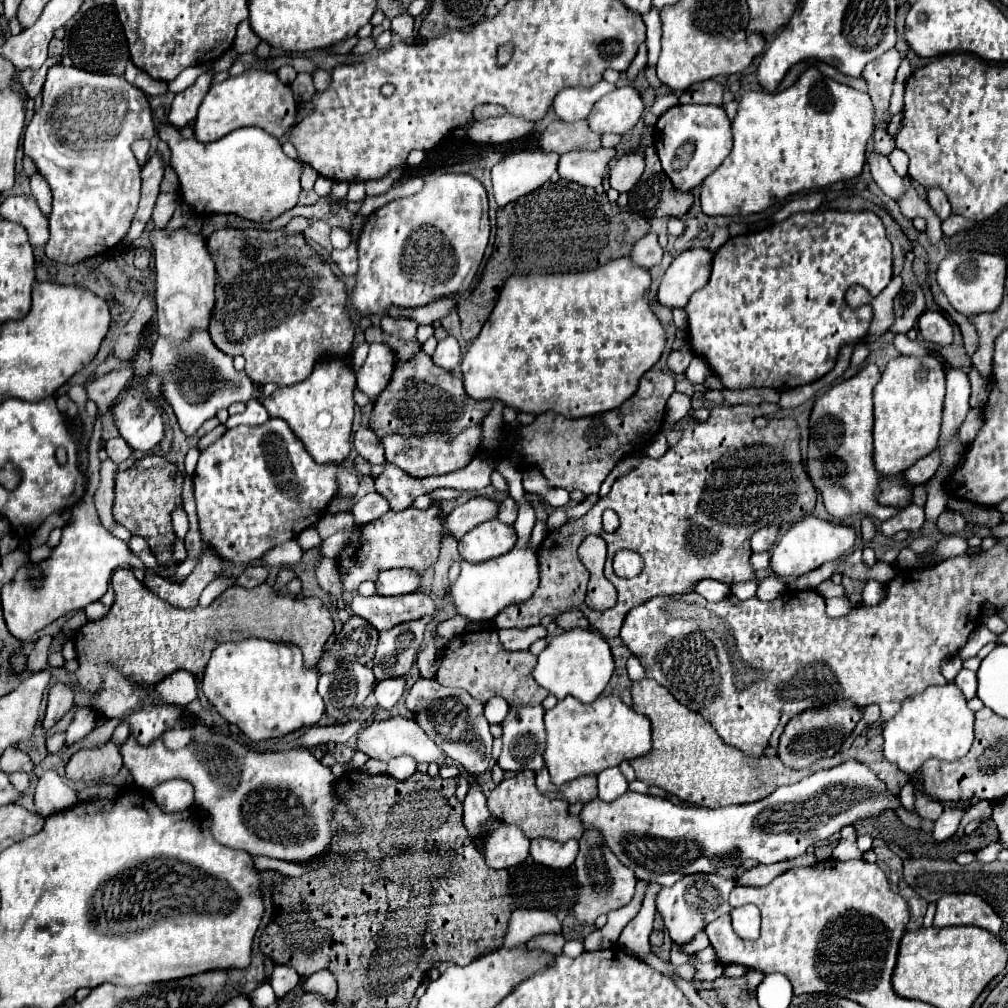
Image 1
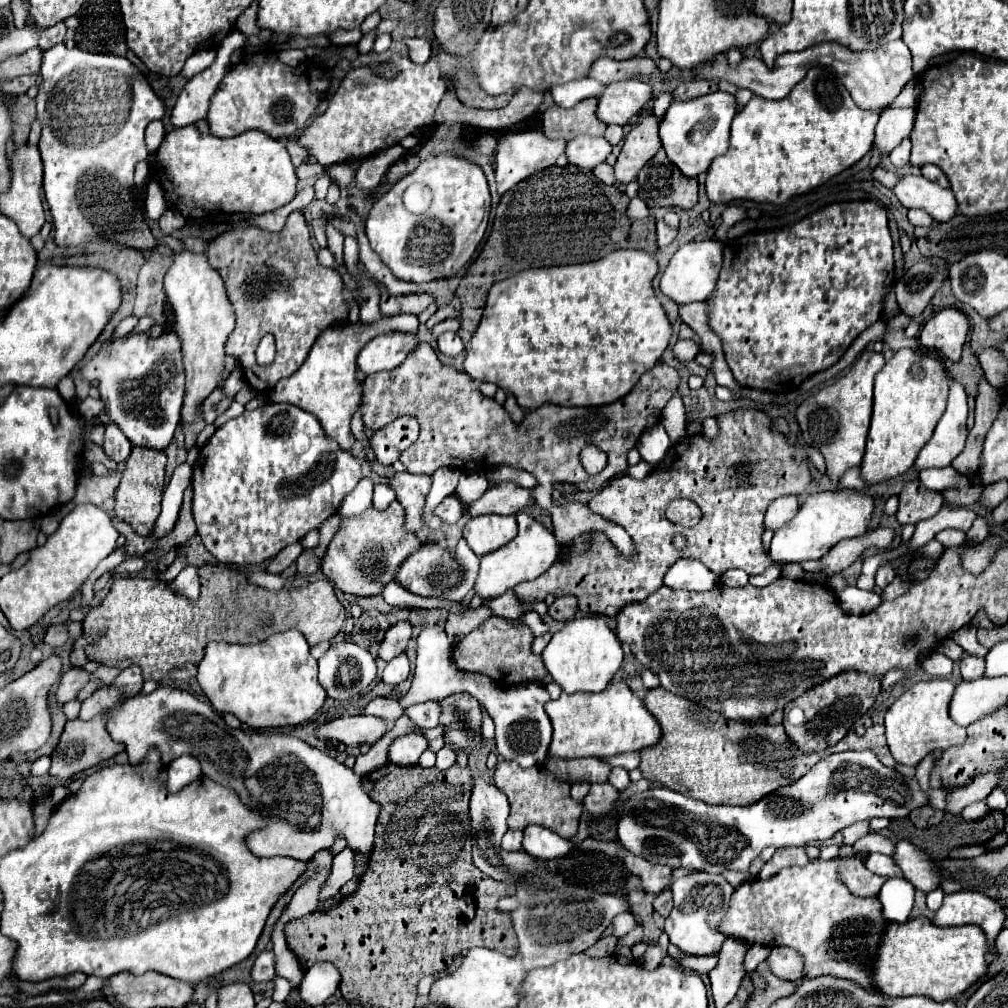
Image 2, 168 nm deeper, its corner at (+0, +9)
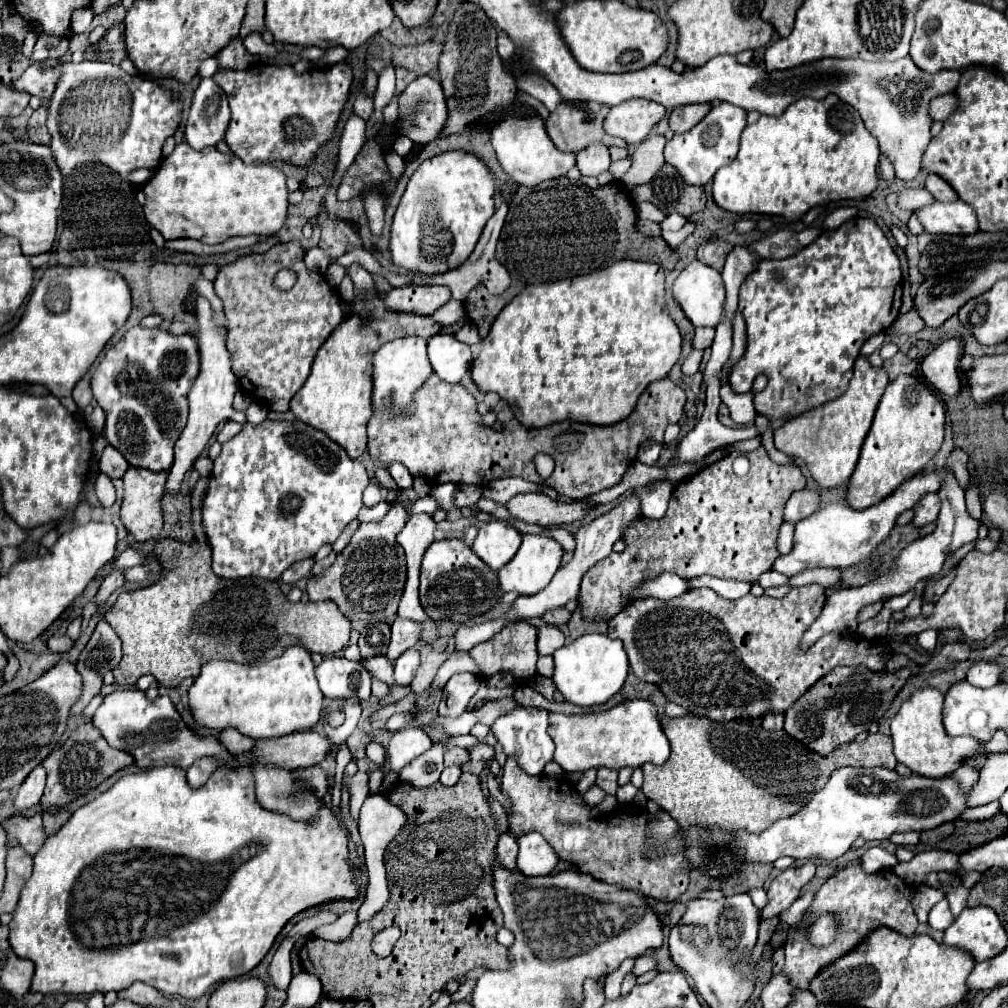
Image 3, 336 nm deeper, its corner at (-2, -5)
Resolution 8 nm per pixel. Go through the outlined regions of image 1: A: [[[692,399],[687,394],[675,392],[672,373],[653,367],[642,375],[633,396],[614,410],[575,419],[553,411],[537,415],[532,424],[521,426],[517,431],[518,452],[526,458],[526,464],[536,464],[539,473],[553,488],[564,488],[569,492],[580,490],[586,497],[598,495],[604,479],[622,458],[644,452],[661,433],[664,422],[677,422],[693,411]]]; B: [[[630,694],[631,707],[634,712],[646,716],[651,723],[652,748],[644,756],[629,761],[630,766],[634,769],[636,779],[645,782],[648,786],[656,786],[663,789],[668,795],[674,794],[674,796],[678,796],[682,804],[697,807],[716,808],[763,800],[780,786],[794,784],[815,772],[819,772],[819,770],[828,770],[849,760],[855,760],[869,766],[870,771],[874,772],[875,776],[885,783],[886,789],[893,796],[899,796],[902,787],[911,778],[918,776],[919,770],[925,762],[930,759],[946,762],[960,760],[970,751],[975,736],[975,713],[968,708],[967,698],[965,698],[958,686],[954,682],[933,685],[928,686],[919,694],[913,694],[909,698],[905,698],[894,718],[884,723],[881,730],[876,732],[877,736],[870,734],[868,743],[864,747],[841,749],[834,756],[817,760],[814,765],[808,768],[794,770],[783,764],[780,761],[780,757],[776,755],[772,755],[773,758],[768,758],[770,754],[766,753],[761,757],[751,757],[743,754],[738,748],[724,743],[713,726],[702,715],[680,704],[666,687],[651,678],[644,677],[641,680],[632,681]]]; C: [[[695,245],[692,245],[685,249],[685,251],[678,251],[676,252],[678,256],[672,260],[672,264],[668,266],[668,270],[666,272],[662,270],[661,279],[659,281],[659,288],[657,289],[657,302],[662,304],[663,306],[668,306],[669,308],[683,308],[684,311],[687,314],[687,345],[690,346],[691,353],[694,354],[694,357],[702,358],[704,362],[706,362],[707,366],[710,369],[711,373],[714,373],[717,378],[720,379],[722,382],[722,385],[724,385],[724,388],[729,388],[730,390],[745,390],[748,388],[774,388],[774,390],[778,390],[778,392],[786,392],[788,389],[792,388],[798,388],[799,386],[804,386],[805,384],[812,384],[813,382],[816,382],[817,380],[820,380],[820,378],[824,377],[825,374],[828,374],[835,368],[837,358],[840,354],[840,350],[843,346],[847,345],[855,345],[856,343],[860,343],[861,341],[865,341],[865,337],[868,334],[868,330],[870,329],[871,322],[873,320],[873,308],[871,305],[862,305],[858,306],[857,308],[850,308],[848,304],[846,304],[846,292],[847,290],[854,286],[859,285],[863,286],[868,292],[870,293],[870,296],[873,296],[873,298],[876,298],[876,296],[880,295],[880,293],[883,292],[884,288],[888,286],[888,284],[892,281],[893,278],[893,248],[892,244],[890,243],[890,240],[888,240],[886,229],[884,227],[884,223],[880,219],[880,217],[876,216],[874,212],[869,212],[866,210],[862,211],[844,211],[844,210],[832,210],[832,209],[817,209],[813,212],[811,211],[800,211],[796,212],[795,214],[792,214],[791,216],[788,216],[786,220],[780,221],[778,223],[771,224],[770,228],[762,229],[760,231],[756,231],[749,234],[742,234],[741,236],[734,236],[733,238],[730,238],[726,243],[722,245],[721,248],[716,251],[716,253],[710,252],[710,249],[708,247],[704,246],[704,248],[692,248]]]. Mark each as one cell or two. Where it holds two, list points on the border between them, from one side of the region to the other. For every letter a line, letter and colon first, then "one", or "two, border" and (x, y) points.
A: two, border (674, 391), (665, 403), (664, 421)
B: two, border (880, 731), (882, 736), (882, 756), (912, 777)
C: two, border (713, 253), (707, 282), (688, 299), (684, 308)

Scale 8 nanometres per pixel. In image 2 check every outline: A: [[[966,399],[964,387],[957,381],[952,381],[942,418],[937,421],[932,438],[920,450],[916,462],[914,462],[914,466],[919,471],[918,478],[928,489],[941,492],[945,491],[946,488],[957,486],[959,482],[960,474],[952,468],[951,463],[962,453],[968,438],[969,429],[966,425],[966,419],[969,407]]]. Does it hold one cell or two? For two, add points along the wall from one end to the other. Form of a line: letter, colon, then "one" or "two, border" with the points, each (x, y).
A: two, border (950, 466), (941, 468), (926, 467), (919, 471)

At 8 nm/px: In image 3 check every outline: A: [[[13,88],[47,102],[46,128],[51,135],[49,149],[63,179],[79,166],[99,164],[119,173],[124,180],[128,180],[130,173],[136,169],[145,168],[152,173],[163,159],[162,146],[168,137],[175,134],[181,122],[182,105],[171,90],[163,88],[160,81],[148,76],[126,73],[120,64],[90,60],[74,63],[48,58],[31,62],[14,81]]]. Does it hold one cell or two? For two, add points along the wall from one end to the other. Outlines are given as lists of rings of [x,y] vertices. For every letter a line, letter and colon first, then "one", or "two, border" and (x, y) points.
A: two, border (59, 60), (59, 76), (47, 102)

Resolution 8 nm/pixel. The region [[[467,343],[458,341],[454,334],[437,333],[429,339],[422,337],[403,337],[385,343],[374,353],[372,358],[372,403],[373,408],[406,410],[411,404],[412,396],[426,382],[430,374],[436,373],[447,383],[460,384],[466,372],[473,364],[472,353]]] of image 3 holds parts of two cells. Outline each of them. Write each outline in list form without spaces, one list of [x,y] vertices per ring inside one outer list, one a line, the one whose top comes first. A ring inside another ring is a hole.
[[[437,333],[427,339],[427,355],[433,373],[447,383],[460,384],[473,364],[472,353],[467,343],[458,341],[454,334]]]
[[[403,337],[385,343],[374,353],[372,358],[372,403],[373,408],[406,410],[411,404],[412,396],[426,382],[433,372],[427,355],[427,339],[422,337]]]

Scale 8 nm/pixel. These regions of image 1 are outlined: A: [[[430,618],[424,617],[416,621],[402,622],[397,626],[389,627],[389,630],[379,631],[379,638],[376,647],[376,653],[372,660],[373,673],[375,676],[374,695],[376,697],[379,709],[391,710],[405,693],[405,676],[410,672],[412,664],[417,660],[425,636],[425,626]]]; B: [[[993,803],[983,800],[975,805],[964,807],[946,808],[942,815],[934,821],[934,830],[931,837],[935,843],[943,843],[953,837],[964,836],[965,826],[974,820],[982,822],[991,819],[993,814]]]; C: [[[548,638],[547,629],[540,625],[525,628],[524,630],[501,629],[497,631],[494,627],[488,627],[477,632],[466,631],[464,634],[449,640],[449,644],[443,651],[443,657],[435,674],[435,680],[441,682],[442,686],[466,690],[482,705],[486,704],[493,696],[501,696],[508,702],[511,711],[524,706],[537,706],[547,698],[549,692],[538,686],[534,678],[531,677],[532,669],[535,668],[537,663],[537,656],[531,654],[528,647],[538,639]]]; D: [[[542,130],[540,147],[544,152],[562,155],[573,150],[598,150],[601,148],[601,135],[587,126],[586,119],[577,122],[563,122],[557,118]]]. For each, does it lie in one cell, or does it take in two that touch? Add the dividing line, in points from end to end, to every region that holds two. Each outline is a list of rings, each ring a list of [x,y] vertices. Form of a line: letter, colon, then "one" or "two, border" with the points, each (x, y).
A: two, border (404, 677), (389, 677), (377, 681)
B: two, border (965, 808), (959, 822), (954, 836)
C: two, border (498, 631), (498, 641), (506, 649), (527, 650)
D: one

